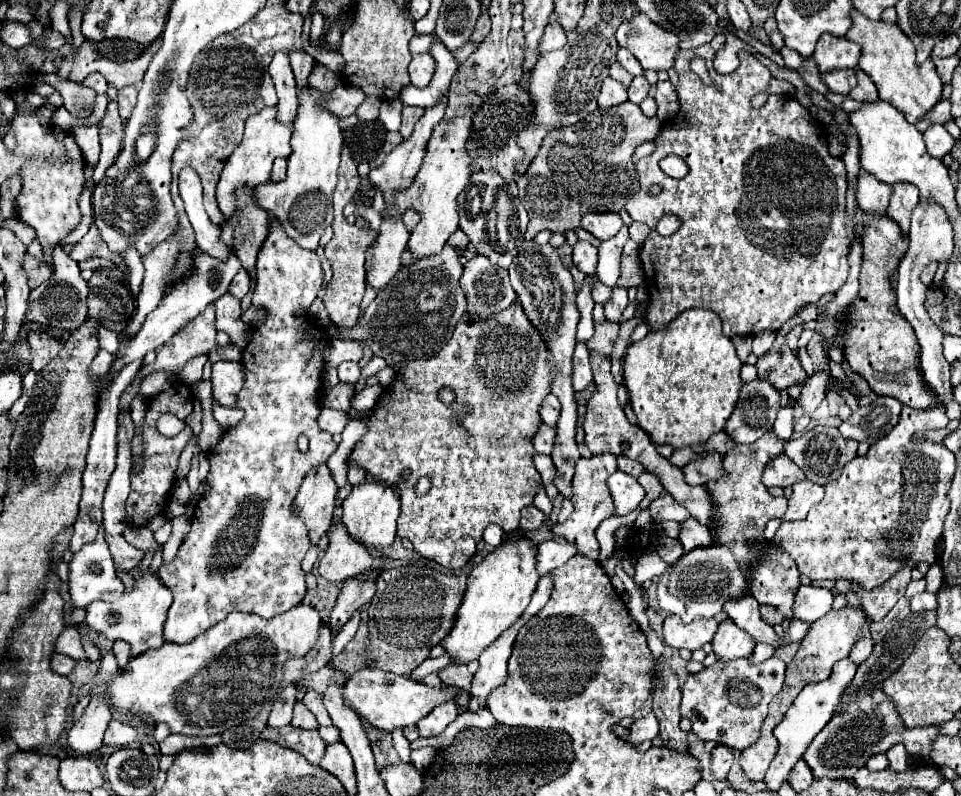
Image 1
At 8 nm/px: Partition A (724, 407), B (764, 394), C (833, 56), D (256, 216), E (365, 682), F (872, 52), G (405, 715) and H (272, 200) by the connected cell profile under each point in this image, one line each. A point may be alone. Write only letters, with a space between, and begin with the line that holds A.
A
B
C
D
E G
F
H

